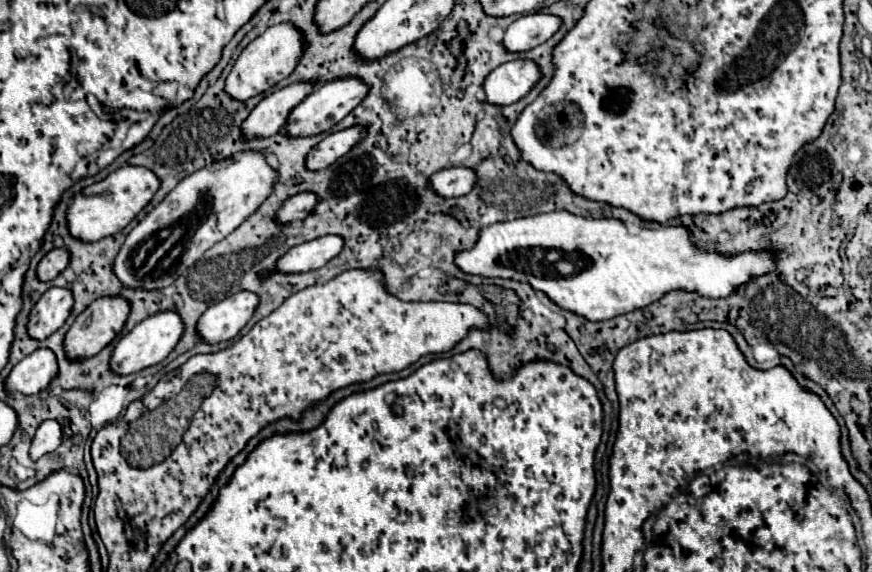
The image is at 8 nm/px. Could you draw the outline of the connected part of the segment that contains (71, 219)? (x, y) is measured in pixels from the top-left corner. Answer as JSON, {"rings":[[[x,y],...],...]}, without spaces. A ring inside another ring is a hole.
{"rings":[[[133,165],[119,167],[107,179],[93,183],[91,187],[85,187],[73,199],[73,203],[69,205],[69,211],[67,211],[67,223],[69,223],[71,235],[81,241],[91,243],[91,241],[103,239],[107,235],[119,233],[137,217],[137,213],[145,205],[151,203],[159,185],[161,185],[159,177],[147,167],[133,167]]]}

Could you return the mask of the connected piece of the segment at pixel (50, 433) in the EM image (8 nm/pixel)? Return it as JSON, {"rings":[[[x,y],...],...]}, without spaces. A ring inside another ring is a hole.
{"rings":[[[57,421],[43,423],[35,433],[35,457],[33,457],[33,461],[43,457],[45,453],[55,451],[61,445],[61,437],[63,437],[63,431],[61,431],[61,425]]]}

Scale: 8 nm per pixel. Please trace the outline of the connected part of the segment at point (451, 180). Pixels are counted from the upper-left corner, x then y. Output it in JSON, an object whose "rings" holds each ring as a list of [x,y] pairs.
{"rings":[[[449,167],[449,169],[437,171],[437,175],[433,175],[431,187],[433,187],[433,191],[437,191],[439,195],[445,195],[447,199],[461,197],[473,189],[477,179],[479,179],[477,171],[471,167]]]}

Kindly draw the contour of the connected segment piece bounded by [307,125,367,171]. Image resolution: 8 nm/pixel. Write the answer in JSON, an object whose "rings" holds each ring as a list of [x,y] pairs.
{"rings":[[[353,125],[353,127],[347,127],[343,131],[329,133],[307,155],[307,167],[313,169],[313,171],[321,171],[321,169],[333,165],[339,157],[343,157],[345,153],[349,153],[365,137],[367,137],[367,127],[365,125]]]}

